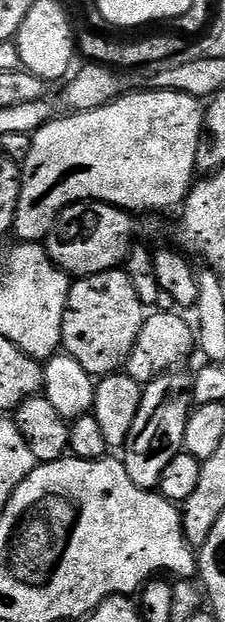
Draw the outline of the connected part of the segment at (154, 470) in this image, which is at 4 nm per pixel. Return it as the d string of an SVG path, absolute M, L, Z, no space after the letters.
M177 373L159 374L152 382L144 383L141 391L141 403L138 411L135 412L134 422L130 426L130 432L123 445L123 461L127 468L127 476L131 476L133 483L144 490L160 487L163 468L167 468L167 464L171 464L171 460L175 460L175 456L182 453L185 445L185 429L191 413L191 394L189 391L191 382L188 377L184 378L183 375Z

